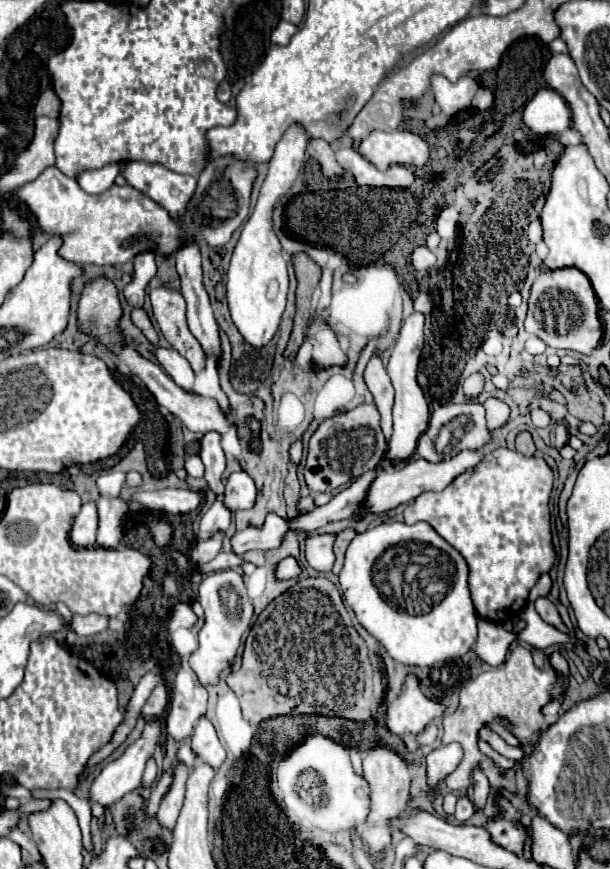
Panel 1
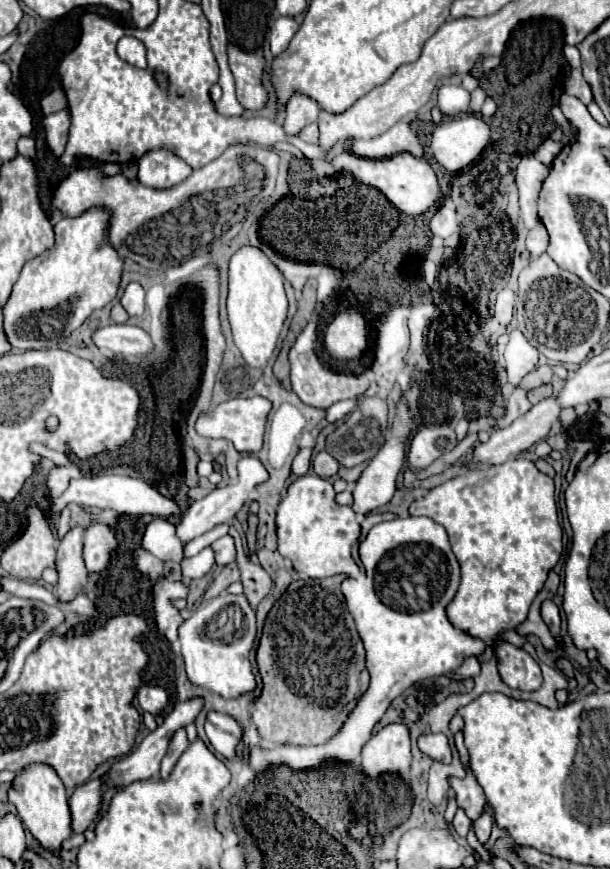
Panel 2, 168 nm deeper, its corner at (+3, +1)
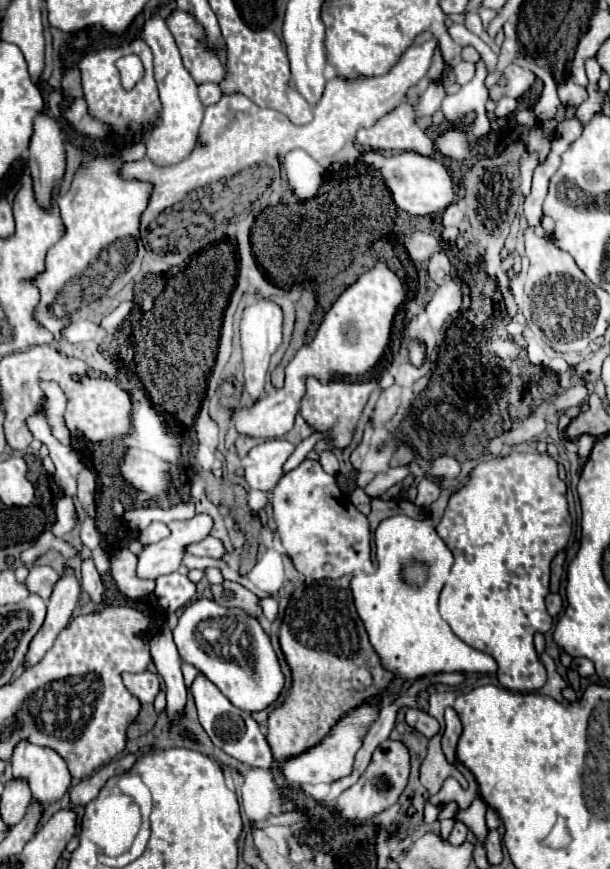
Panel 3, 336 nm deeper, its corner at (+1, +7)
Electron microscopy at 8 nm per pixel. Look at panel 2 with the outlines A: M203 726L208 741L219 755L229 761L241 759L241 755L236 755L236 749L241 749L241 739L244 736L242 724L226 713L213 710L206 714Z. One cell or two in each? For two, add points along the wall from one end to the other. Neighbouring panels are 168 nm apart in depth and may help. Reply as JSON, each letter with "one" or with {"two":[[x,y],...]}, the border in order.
{"A":"one"}

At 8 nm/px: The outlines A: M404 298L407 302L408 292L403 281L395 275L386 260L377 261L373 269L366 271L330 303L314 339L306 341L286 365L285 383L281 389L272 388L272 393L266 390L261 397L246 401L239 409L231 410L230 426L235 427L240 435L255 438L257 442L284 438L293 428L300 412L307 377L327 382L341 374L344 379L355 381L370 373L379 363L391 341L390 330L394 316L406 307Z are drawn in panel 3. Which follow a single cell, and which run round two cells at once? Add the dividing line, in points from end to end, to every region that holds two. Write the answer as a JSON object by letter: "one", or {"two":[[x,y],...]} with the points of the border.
{"A":"one"}

